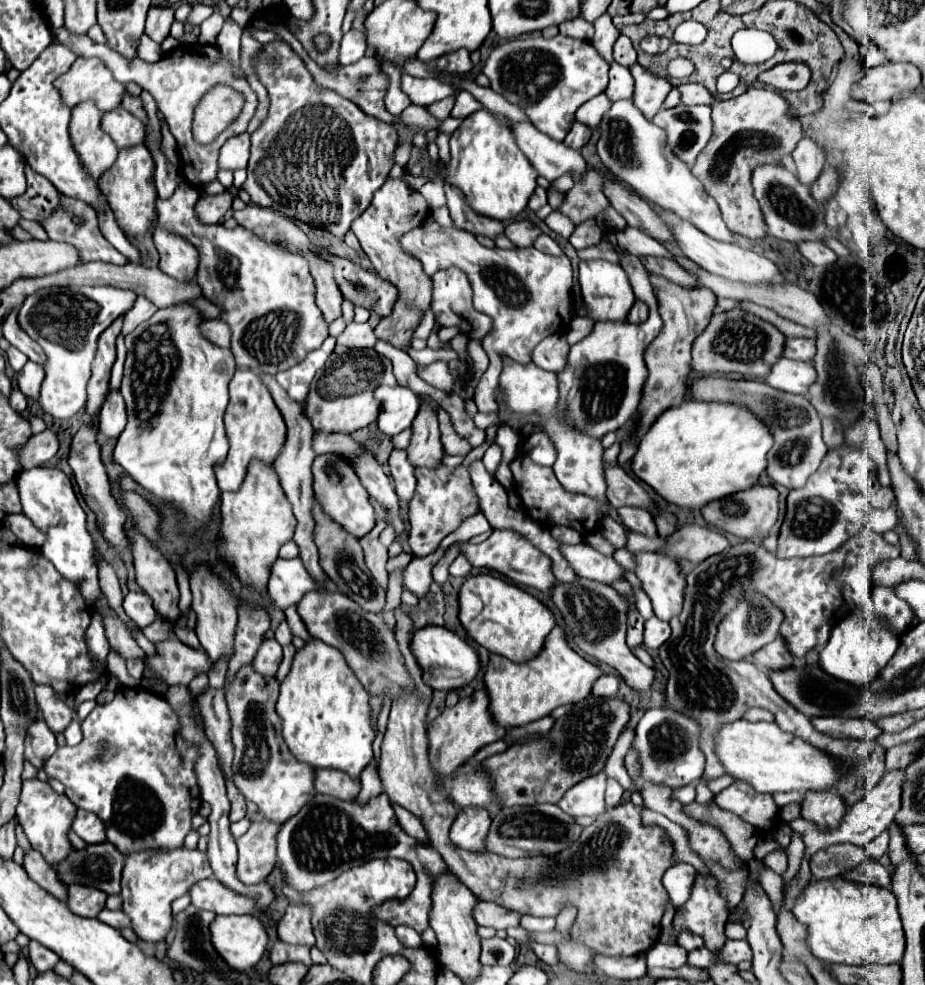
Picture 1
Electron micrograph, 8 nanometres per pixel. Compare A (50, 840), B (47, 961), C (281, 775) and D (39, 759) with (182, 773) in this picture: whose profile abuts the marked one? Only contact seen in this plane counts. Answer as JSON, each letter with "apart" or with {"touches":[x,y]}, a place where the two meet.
{"A":{"touches":[70,800]},"B":"apart","C":"apart","D":{"touches":[48,758]}}

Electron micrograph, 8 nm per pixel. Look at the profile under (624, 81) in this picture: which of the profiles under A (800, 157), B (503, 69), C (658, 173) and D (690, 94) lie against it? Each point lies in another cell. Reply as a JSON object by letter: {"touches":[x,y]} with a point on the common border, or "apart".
{"A":"apart","B":{"touches":[608,77]},"C":{"touches":[622,98]},"D":"apart"}

